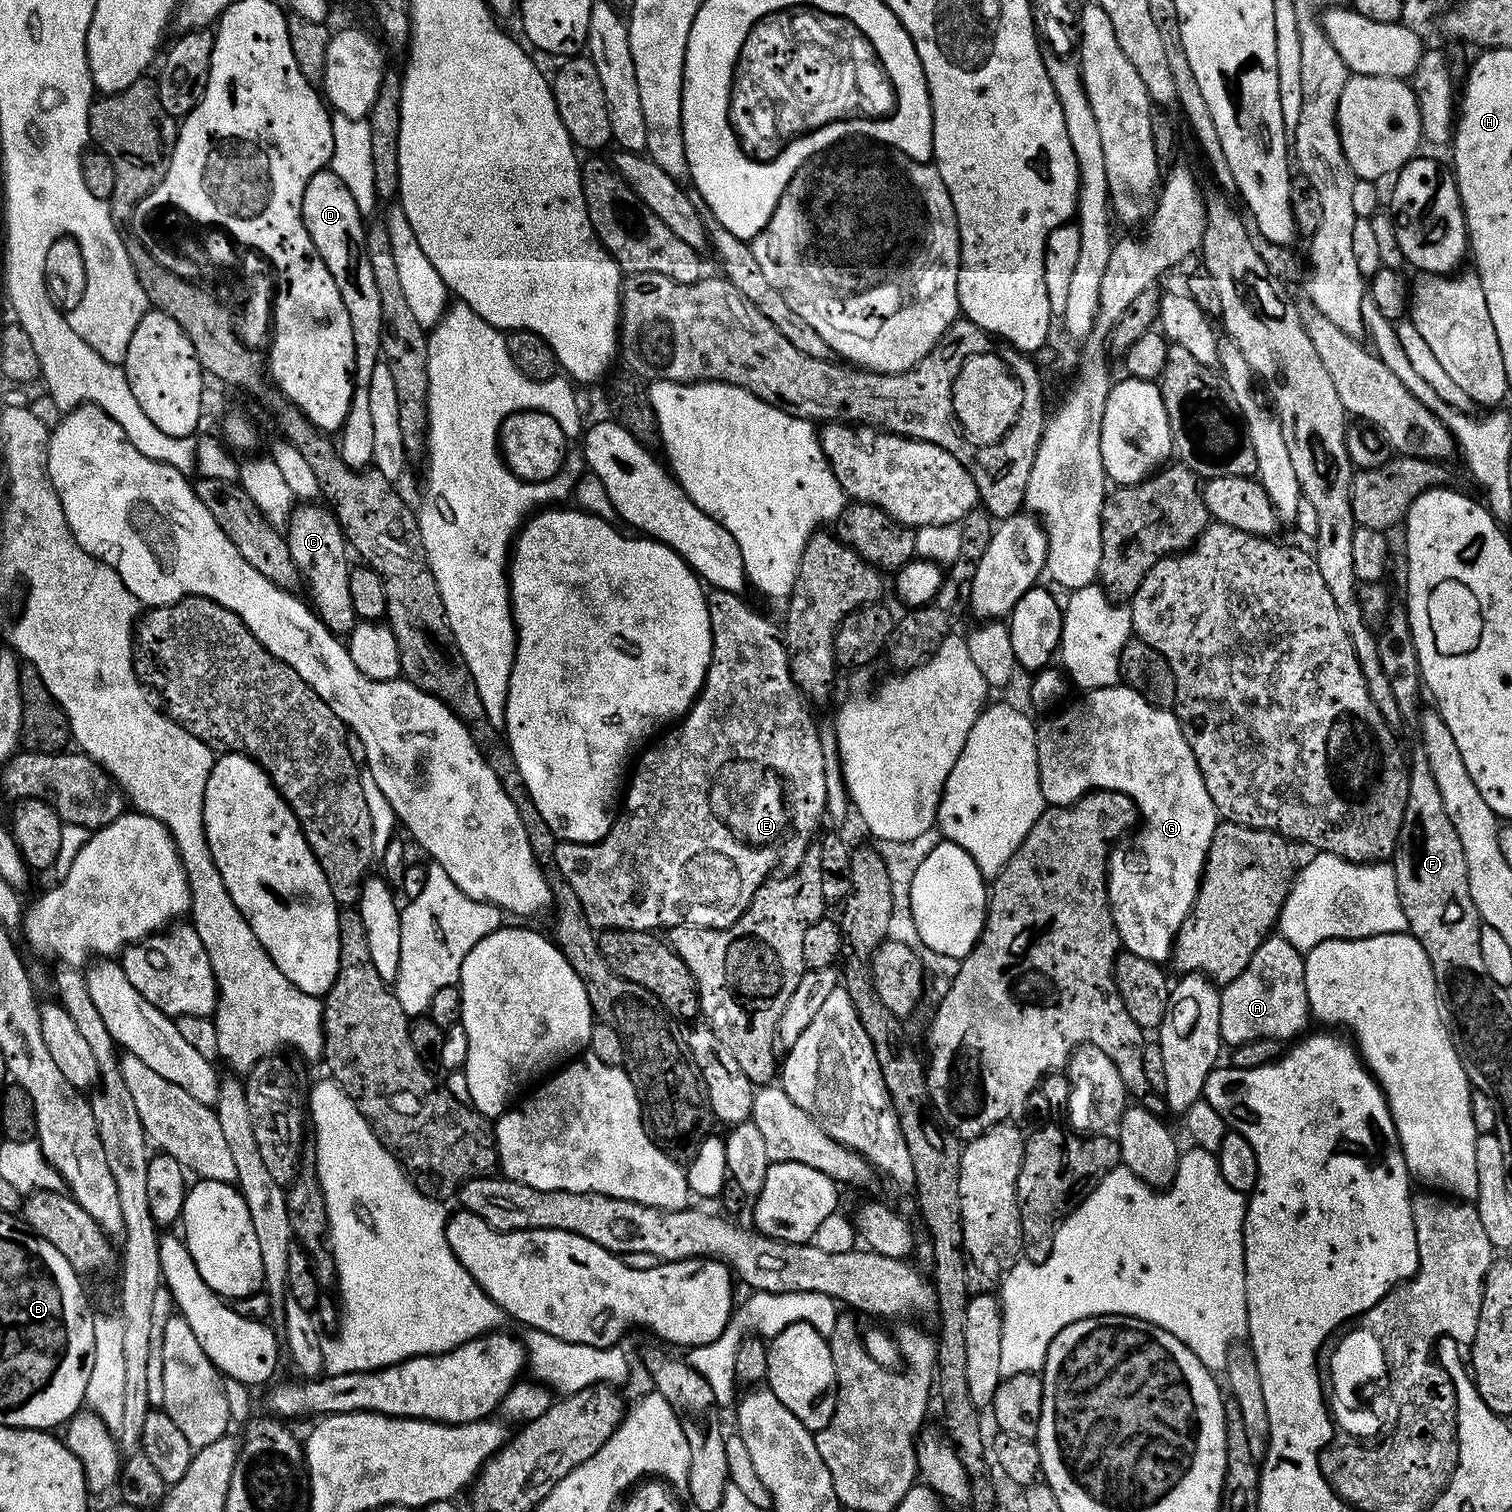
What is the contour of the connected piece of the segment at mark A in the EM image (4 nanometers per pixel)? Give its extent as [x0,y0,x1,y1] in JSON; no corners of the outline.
[1220,934,1310,1046]

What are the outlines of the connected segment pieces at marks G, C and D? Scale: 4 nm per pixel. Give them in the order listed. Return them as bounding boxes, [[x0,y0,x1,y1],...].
[[1036,686,1218,962],[286,502,358,634],[302,170,382,470]]

